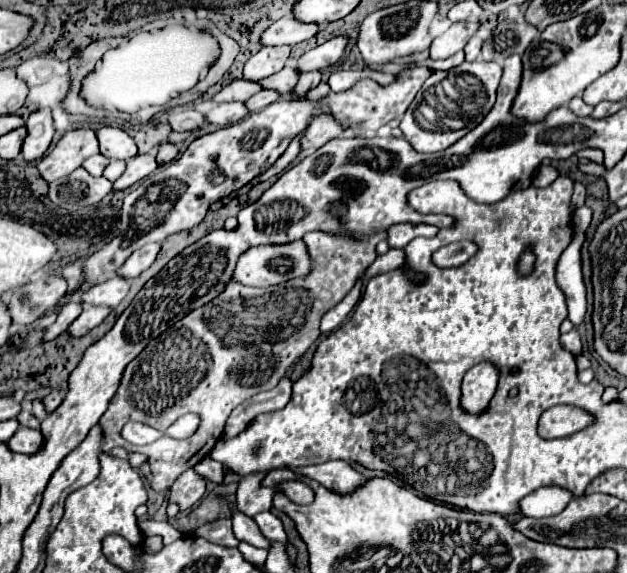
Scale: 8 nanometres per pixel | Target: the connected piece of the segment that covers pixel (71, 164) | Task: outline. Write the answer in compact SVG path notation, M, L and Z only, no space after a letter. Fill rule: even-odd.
M92 129L68 131L56 143L56 147L38 161L38 169L40 175L50 183L70 175L84 163L84 159L96 153L98 153L98 139Z

